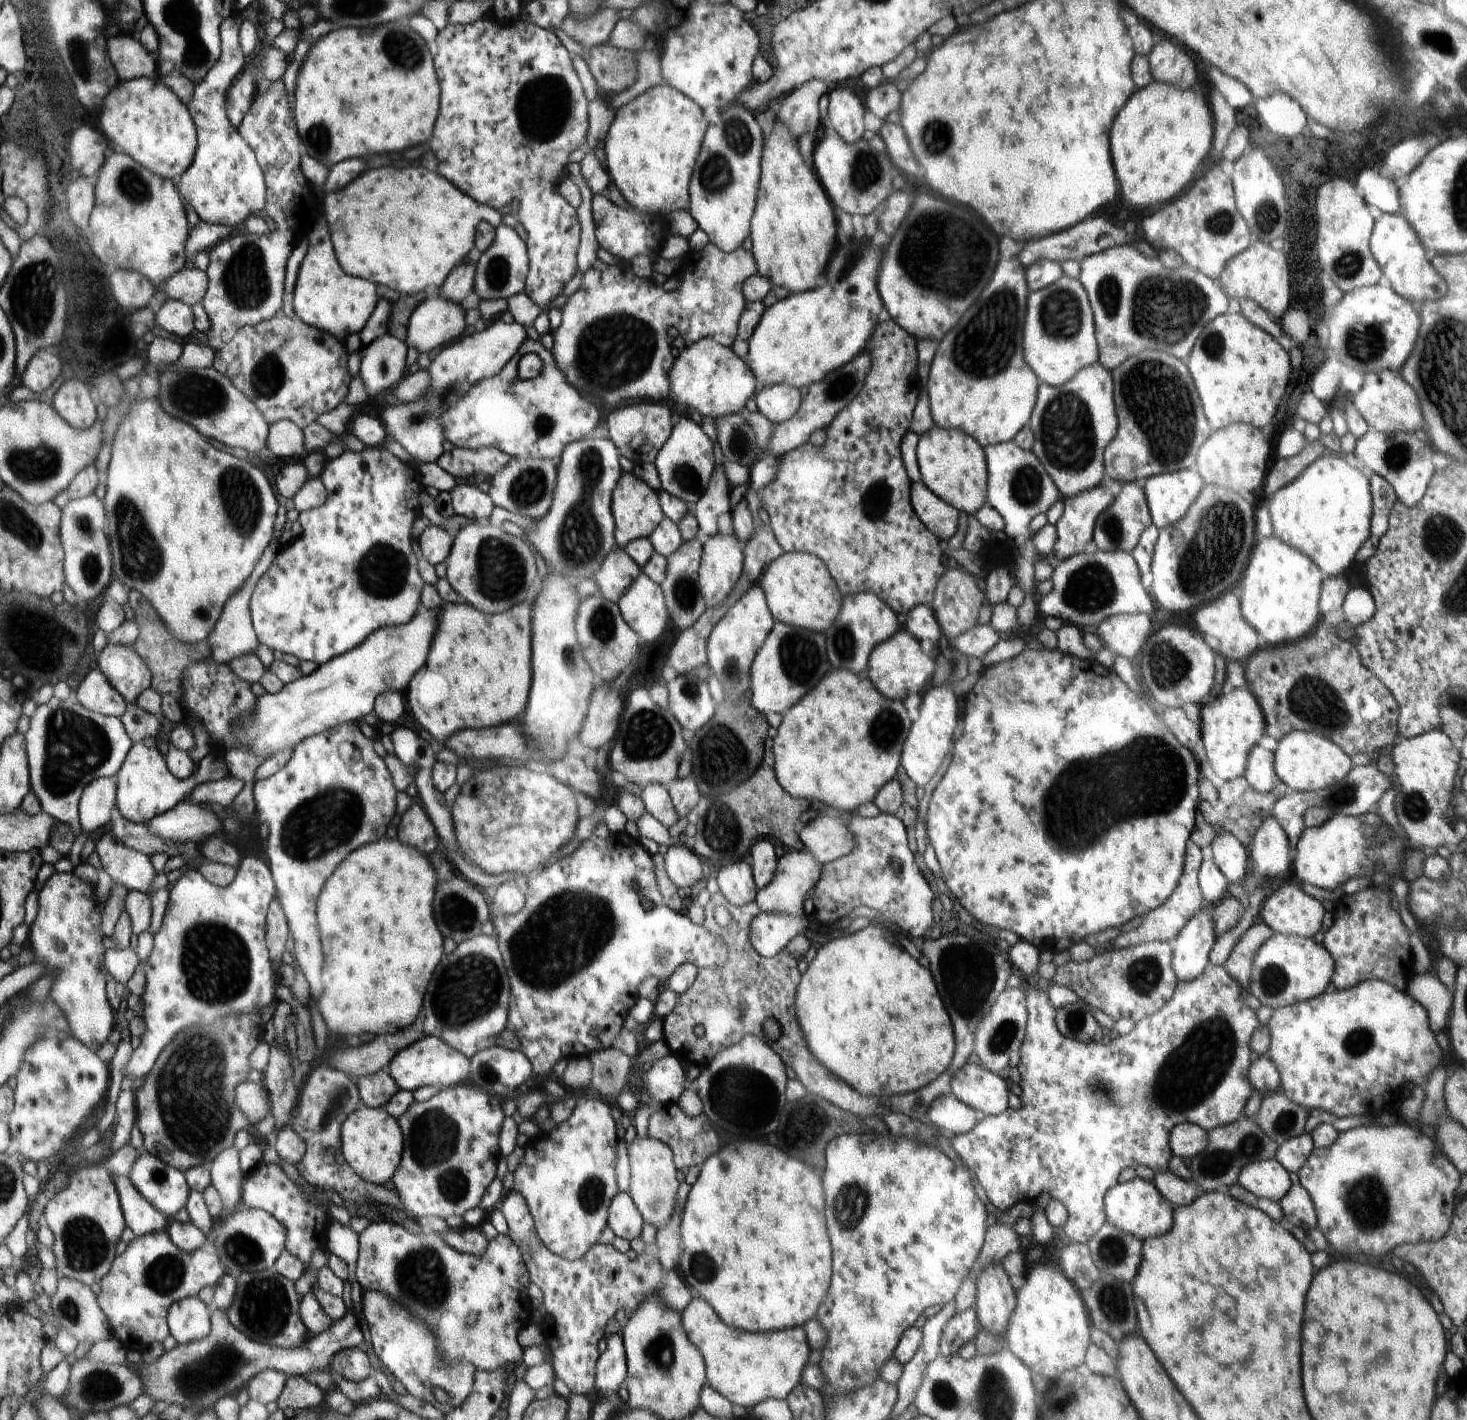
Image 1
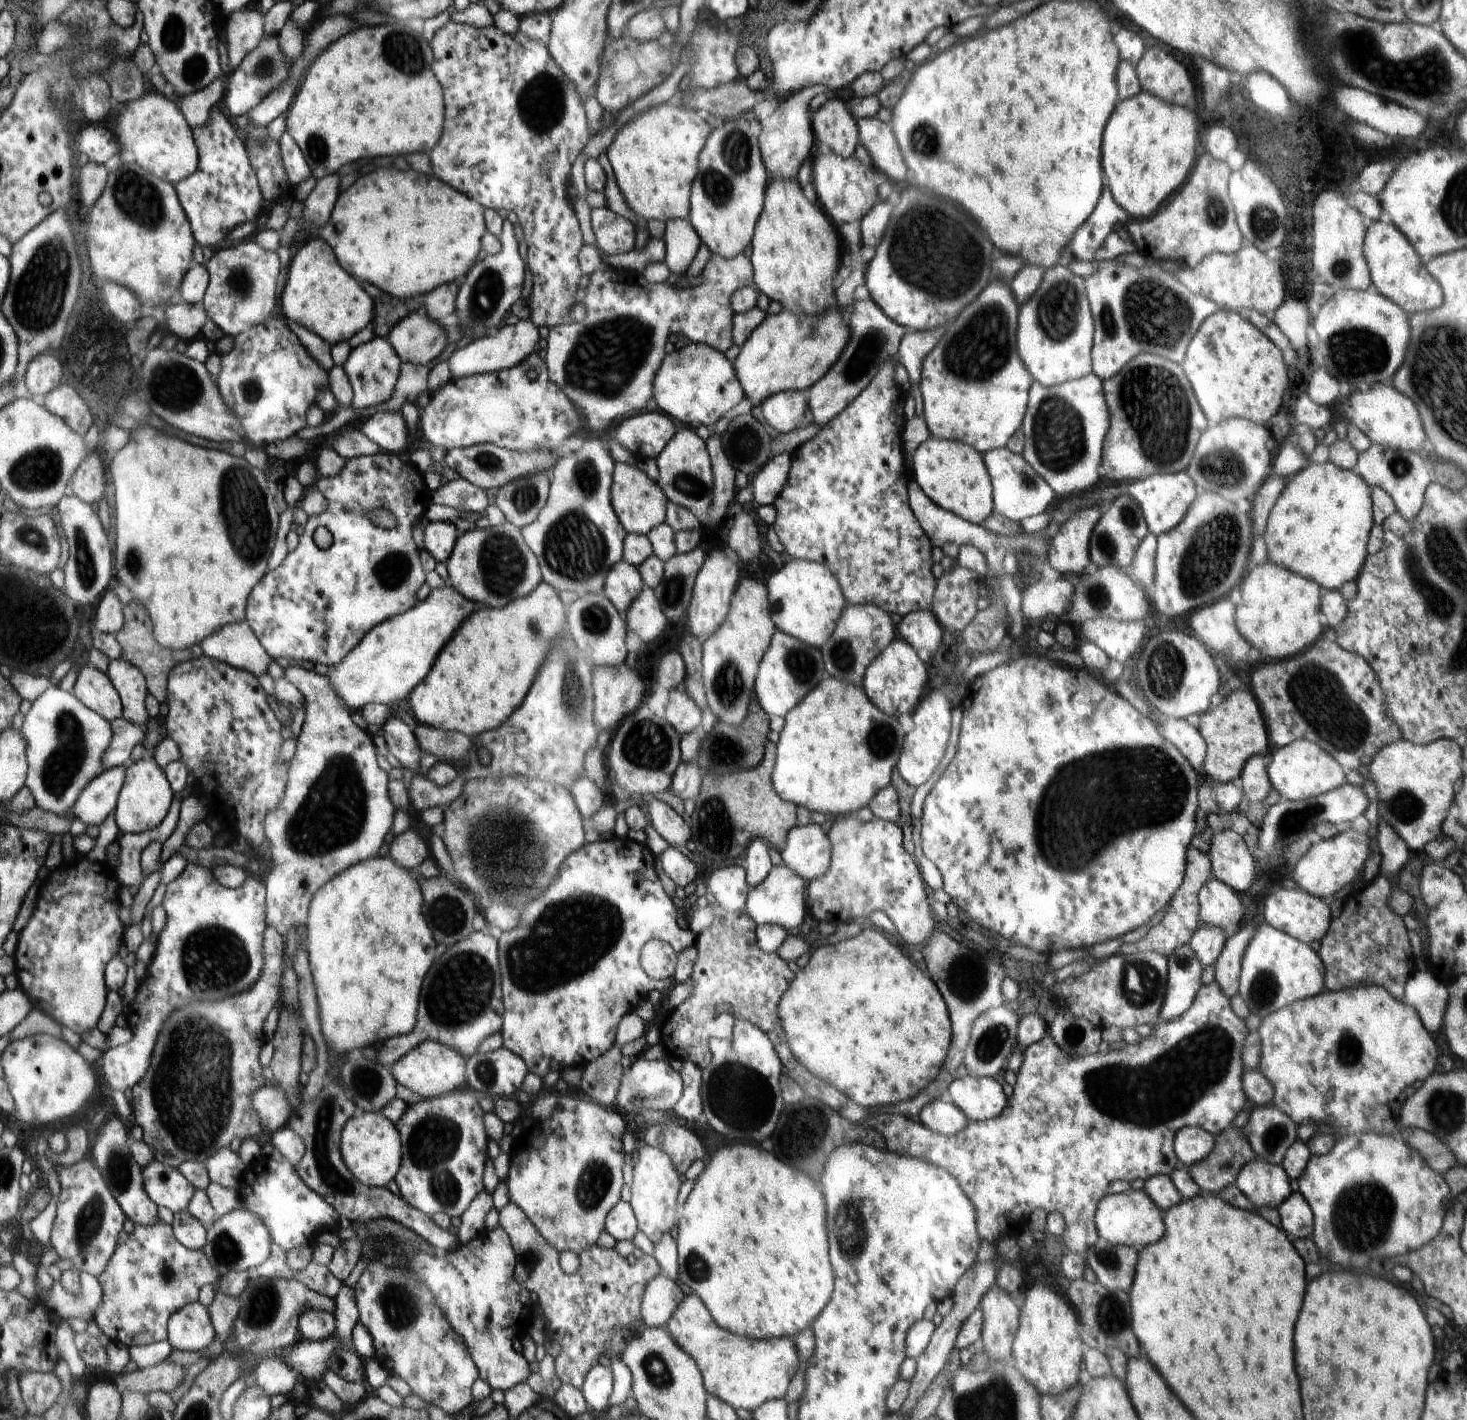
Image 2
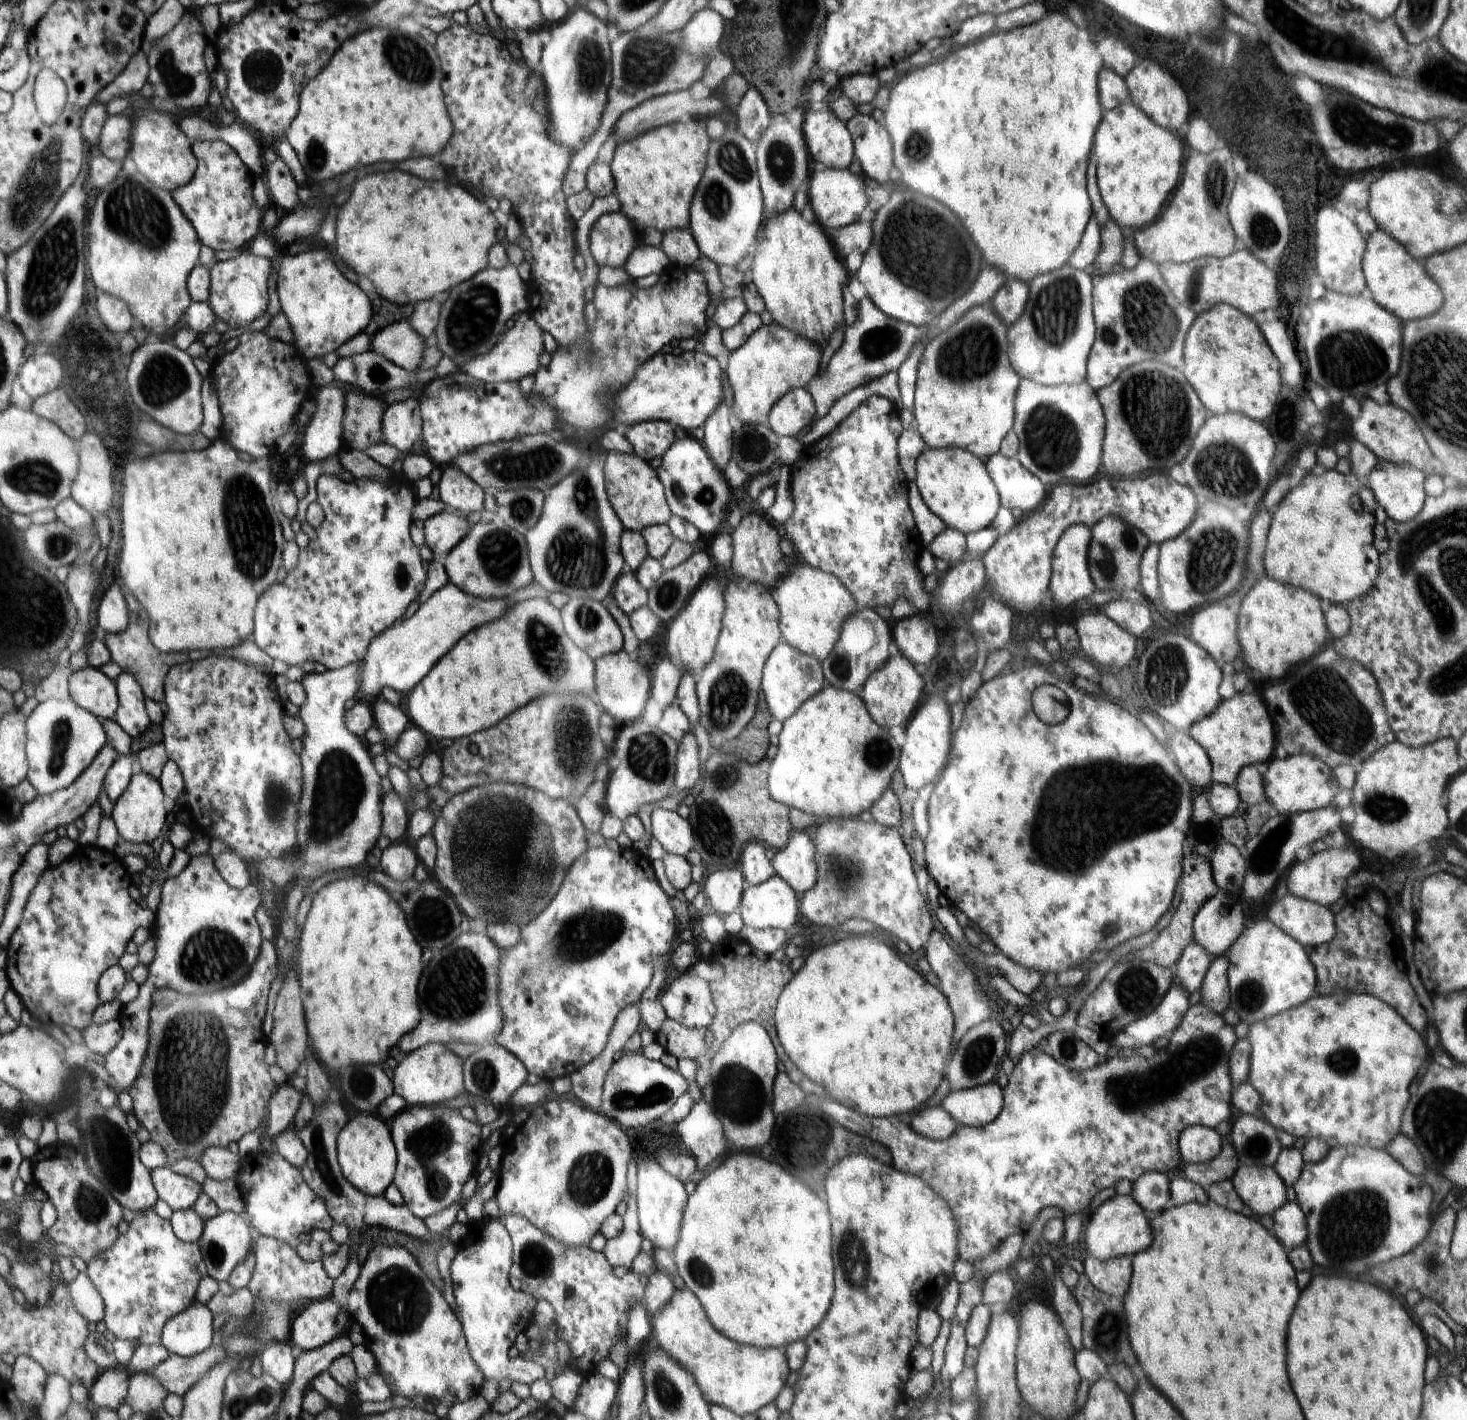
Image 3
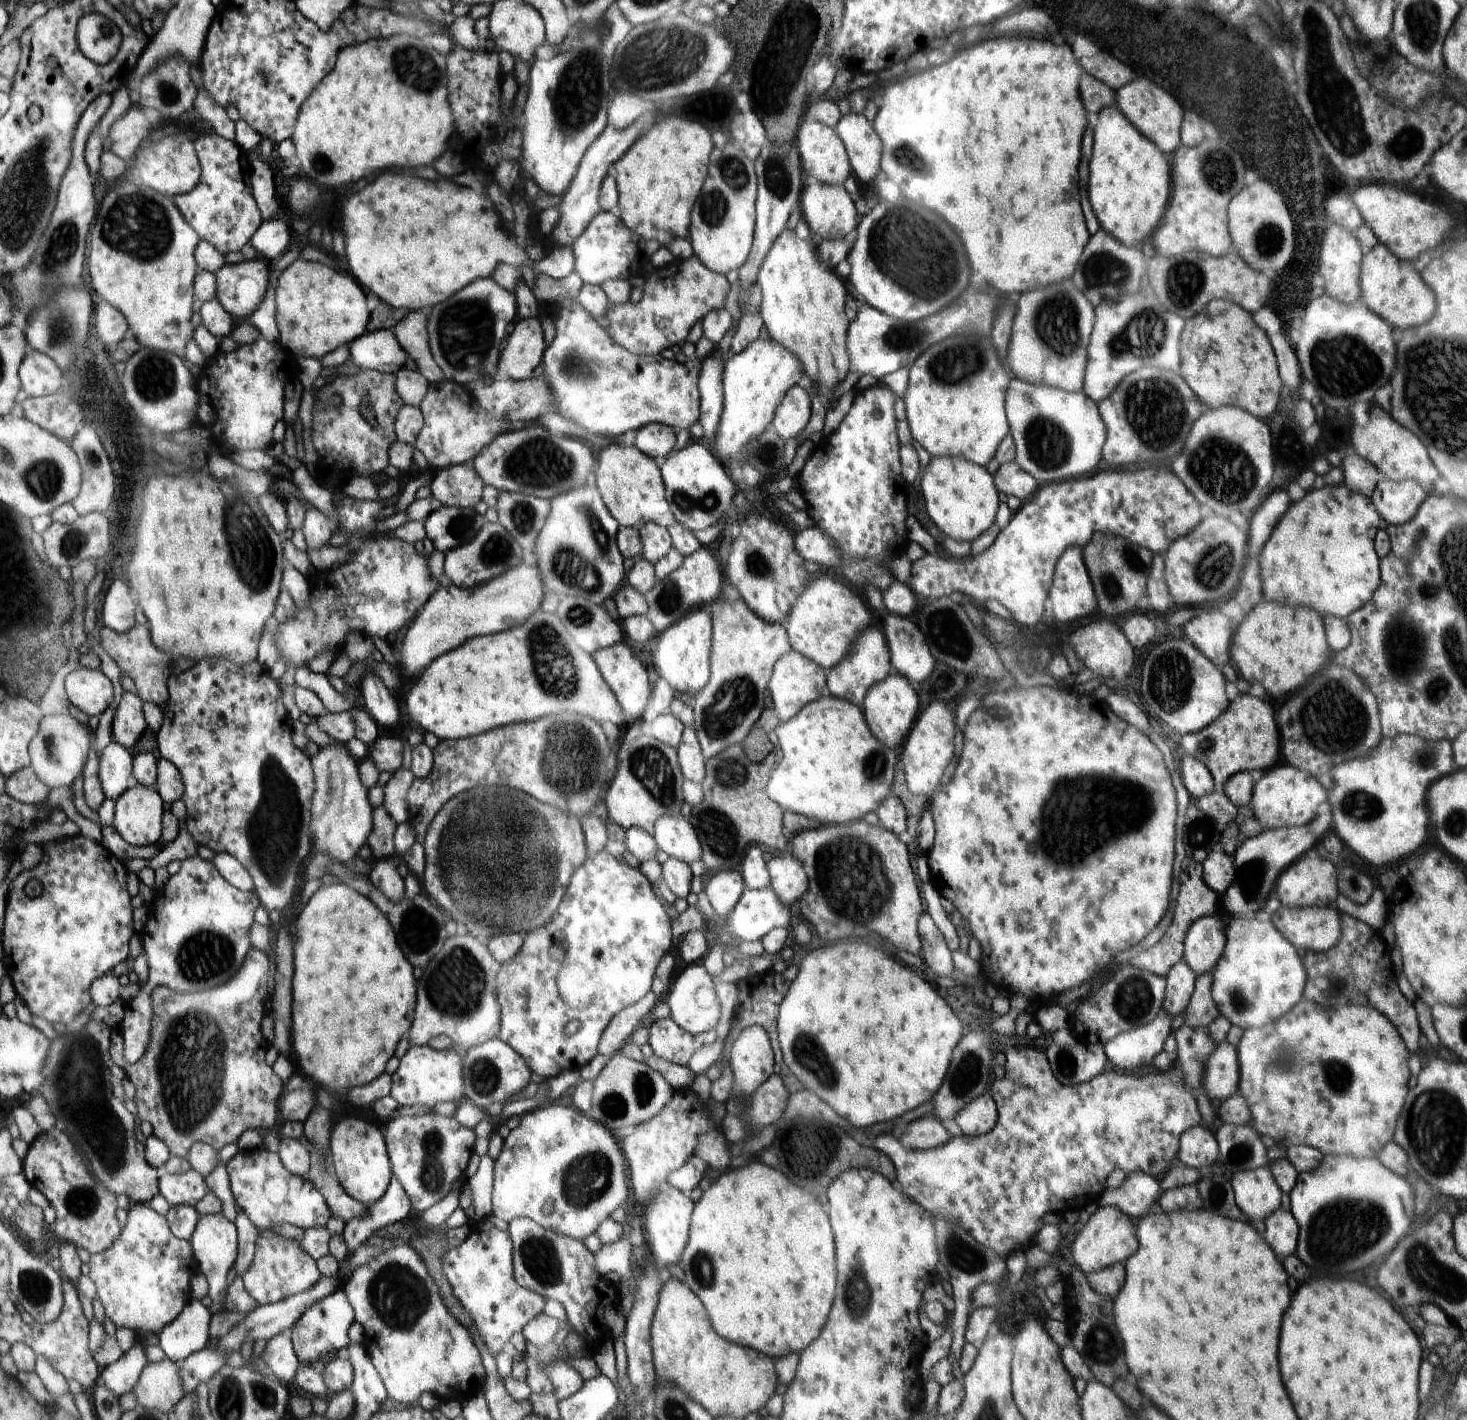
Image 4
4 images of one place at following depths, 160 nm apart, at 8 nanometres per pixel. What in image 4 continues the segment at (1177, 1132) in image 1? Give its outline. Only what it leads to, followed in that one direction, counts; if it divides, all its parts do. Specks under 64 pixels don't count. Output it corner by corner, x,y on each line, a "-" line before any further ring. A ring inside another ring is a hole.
1204,1123
1186,1130
1179,1138
1178,1157
1186,1166
1207,1171
1218,1164
1219,1146

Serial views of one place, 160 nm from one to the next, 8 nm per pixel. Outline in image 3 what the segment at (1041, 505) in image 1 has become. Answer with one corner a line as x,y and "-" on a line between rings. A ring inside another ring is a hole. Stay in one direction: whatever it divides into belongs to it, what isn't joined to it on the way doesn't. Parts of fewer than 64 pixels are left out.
998,452
988,459
987,467
999,488
1001,505
1006,508
1016,508
1026,515
1045,501
1046,486
1043,481
1024,468
1017,458
1009,459

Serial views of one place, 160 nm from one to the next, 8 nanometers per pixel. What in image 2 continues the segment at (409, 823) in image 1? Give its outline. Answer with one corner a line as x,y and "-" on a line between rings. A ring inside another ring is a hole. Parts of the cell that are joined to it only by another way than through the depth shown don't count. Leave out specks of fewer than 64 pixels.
411,825
406,832
389,839
390,855
402,868
414,868
431,857
429,842

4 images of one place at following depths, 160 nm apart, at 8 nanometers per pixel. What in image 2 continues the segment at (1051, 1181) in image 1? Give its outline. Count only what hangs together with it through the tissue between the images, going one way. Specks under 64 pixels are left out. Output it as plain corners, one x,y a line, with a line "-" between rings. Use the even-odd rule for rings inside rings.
1212,980
1210,984
1202,984
1194,1002
1180,1018
1176,1020
1170,1020
1170,1022
1156,1022
1152,1026
1152,1034
1147,1038
1140,1038
1138,1045
1126,1044
1122,1049
1110,1050
1108,1053
1094,1052
1094,1054
1084,1054
1084,1056
1072,1056
1054,1042
1054,1038
1049,1034
1046,1034
1042,1040
1034,1044
1030,1044
1030,1047
1026,1048
1023,1052
1024,1059
1022,1060
1022,1066
1016,1074
1016,1084
1014,1084
1014,1094
1010,1098
1010,1103
1007,1108
1000,1116
996,1116
994,1119
989,1121
978,1121
974,1120
968,1123
968,1126
964,1128
964,1131
958,1132
955,1136
943,1136
942,1134
932,1132
930,1128
926,1128
924,1124
914,1122
912,1118
905,1117
901,1114
890,1114
887,1111
878,1111
876,1116
870,1116
864,1126
871,1127
878,1131
886,1139
888,1149
891,1152
898,1152
904,1154
904,1156
910,1156
911,1158
918,1158
918,1160
926,1160
938,1168
944,1168
946,1172
952,1172
960,1185
963,1186
964,1193
971,1198
972,1205
975,1206
976,1210
976,1221
978,1222
978,1230
980,1234
980,1240
988,1242
988,1244
994,1245
996,1238
1000,1234
1008,1234
1014,1230
1020,1230
1020,1228
1026,1229
1026,1224
1022,1224
1036,1208
1042,1208
1047,1213
1058,1212
1062,1214
1062,1218
1065,1221
1064,1230
1064,1243
1068,1250
1075,1254
1086,1254
1095,1244
1099,1241
1100,1234
1099,1230
1096,1229
1096,1206
1099,1206
1102,1202
1102,1194
1106,1194
1106,1188
1112,1180
1124,1180
1126,1182
1133,1182
1136,1178
1144,1182
1150,1180
1152,1176
1158,1175
1170,1175
1172,1170
1176,1168
1178,1162
1177,1156
1173,1151
1173,1141
1176,1132
1180,1128
1186,1126
1199,1127
1204,1131
1207,1131
1210,1135
1215,1136
1220,1132
1229,1128
1236,1116
1244,1108
1246,1102
1246,1094
1244,1094
1244,1086
1242,1086
1243,1072
1246,1070
1244,1062
1242,1062
1242,1048
1247,1034
1249,1033
1247,1020
1243,1020
1234,1010
1232,1010
1231,999
1228,996
1224,996
1224,992
1220,990
1220,986
1216,983
1216,980

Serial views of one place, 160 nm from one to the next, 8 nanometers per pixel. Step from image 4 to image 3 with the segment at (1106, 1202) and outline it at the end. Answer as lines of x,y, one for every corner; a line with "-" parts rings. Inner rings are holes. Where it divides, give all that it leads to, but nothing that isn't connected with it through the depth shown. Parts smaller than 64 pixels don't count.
1156,1171
1141,1174
1133,1182
1130,1196
1142,1207
1146,1218
1154,1218
1161,1210
1171,1206
1170,1180

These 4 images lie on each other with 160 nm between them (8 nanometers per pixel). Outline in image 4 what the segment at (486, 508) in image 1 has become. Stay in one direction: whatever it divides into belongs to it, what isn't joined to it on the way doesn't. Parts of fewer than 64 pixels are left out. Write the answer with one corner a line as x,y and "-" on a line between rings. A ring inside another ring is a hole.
464,463
437,469
431,480
430,492
434,502
458,508
474,508
482,500
482,480

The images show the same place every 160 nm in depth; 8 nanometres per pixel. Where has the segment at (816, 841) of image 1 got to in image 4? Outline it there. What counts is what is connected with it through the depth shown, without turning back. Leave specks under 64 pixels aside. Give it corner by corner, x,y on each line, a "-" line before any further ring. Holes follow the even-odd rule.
790,852
776,856
767,863
769,886
789,908
789,904
801,900
810,890
810,877
803,864

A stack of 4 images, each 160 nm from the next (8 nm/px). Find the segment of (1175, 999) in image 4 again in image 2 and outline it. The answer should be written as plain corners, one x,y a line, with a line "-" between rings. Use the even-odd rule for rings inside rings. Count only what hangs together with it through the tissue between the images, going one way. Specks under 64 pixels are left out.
1200,924
1198,930
1194,932
1189,946
1194,950
1196,958
1200,960
1203,970
1216,963
1224,949
1226,940
1226,934
1222,928

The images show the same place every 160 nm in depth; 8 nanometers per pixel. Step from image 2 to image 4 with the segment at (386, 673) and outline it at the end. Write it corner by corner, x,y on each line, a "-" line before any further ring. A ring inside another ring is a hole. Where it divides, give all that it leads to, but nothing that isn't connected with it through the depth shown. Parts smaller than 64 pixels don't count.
523,562
504,571
499,577
472,588
458,588
447,582
422,608
422,612
418,614
415,622
408,628
403,641
398,644
396,649
398,662
403,665
404,673
408,673
410,678
415,679
436,658
462,646
468,639
495,635
526,623
528,618
540,610
540,604
546,592
549,591
548,588
545,588
539,568
536,565
527,565

